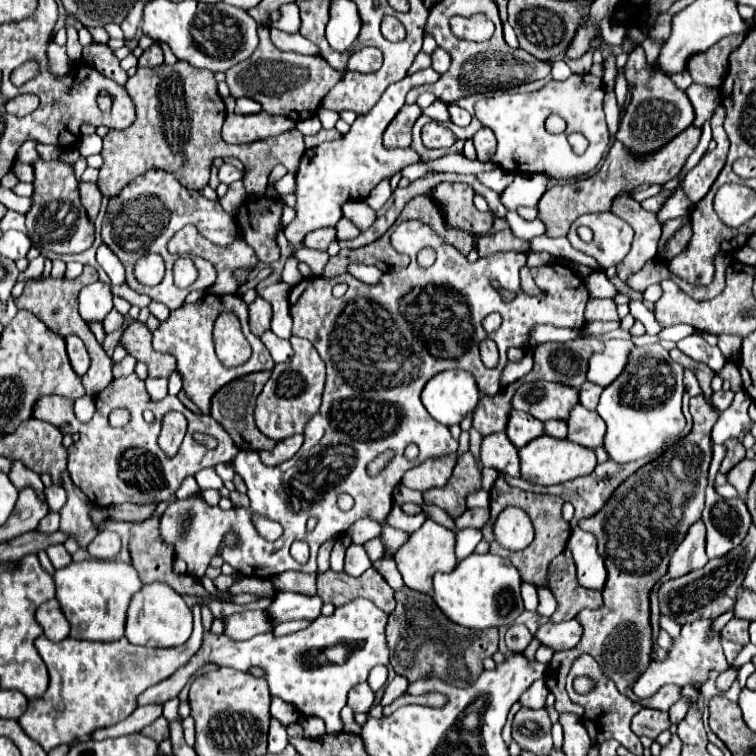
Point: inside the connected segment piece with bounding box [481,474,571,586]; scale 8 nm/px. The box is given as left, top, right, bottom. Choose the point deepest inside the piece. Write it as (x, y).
(551, 532)

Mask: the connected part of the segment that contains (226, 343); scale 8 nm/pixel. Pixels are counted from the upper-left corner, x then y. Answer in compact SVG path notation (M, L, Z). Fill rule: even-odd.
M223 312L215 321L213 340L217 357L227 368L241 366L251 358L251 346L231 312Z

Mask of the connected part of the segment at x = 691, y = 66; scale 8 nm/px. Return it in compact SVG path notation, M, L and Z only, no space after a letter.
M731 34L727 38L721 38L715 46L711 46L711 50L693 54L687 60L687 72L691 74L693 82L719 88L727 74L729 54L741 46L743 38L743 34Z

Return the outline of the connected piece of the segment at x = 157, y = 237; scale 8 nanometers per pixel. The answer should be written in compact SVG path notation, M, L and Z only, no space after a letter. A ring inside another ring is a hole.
M151 170L143 176L137 178L137 182L131 182L127 184L119 196L111 198L109 200L109 206L107 206L107 214L105 214L105 220L103 220L103 230L101 230L101 238L103 242L111 248L111 252L123 262L125 266L125 272L127 272L127 284L139 292L139 294L147 294L151 296L153 300L157 302L163 302L167 304L171 310L179 308L185 300L185 296L191 292L191 290L205 290L209 288L213 282L215 282L215 266L207 260L201 260L199 258L199 278L193 286L181 290L173 284L173 274L171 274L171 268L173 268L173 262L177 260L175 254L169 254L167 250L167 242L171 240L172 236L179 229L183 228L185 224L193 224L199 234L203 234L207 240L215 242L215 244L231 244L231 238L235 238L235 222L233 218L219 206L219 202L209 202L203 194L199 192L189 192L187 188L183 188L179 184L177 178L173 178L173 174L167 174L163 170ZM161 222L169 222L161 233ZM149 252L157 252L163 256L165 260L165 278L159 286L153 286L153 288L147 288L143 284L137 284L135 282L135 274L133 274L133 266L135 262L143 256L143 254L149 254Z

